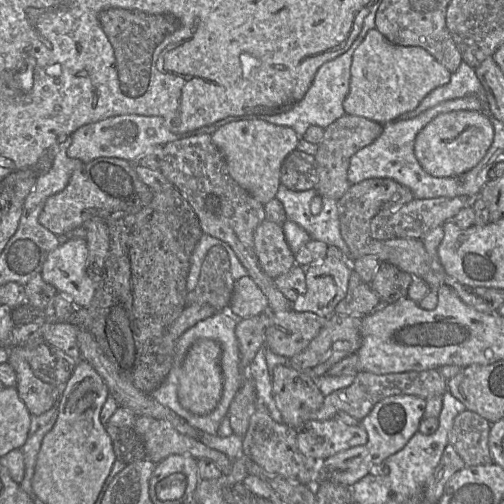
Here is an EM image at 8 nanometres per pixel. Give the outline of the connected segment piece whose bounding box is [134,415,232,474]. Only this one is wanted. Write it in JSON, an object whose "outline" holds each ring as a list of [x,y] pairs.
{"outline":[[[139,415],[134,428],[144,439],[146,458],[154,463],[159,463],[170,455],[182,454],[192,456],[196,460],[209,459],[223,474],[231,471],[232,460],[227,455],[209,448],[199,439],[181,434],[167,421]]]}

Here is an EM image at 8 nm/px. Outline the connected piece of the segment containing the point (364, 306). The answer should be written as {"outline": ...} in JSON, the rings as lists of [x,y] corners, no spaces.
{"outline":[[[352,269],[346,296],[336,305],[335,313],[348,316],[365,316],[382,305],[379,296],[369,283],[364,282]]]}

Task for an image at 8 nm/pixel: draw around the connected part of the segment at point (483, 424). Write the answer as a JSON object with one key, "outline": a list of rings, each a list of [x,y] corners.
{"outline":[[[467,409],[454,419],[449,443],[466,466],[494,464],[489,449],[491,425],[488,420]]]}

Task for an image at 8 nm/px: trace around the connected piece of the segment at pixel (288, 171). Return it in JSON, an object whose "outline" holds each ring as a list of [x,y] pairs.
{"outline":[[[299,149],[290,152],[280,170],[280,183],[293,191],[304,191],[315,187],[318,181],[315,157]]]}

